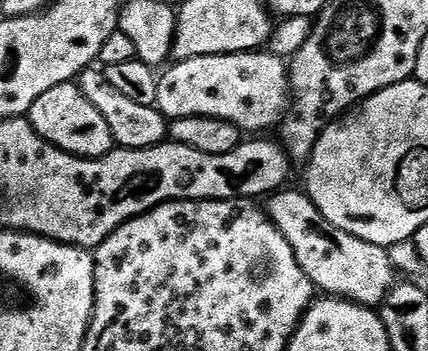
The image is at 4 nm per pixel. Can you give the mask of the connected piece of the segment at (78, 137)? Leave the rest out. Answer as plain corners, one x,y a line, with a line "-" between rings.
75,82
59,83
52,89
46,89
46,93
34,101
26,118
47,143
71,155
80,155
83,159
101,159
114,149
110,125
106,125
102,113
90,105
86,93
82,93

